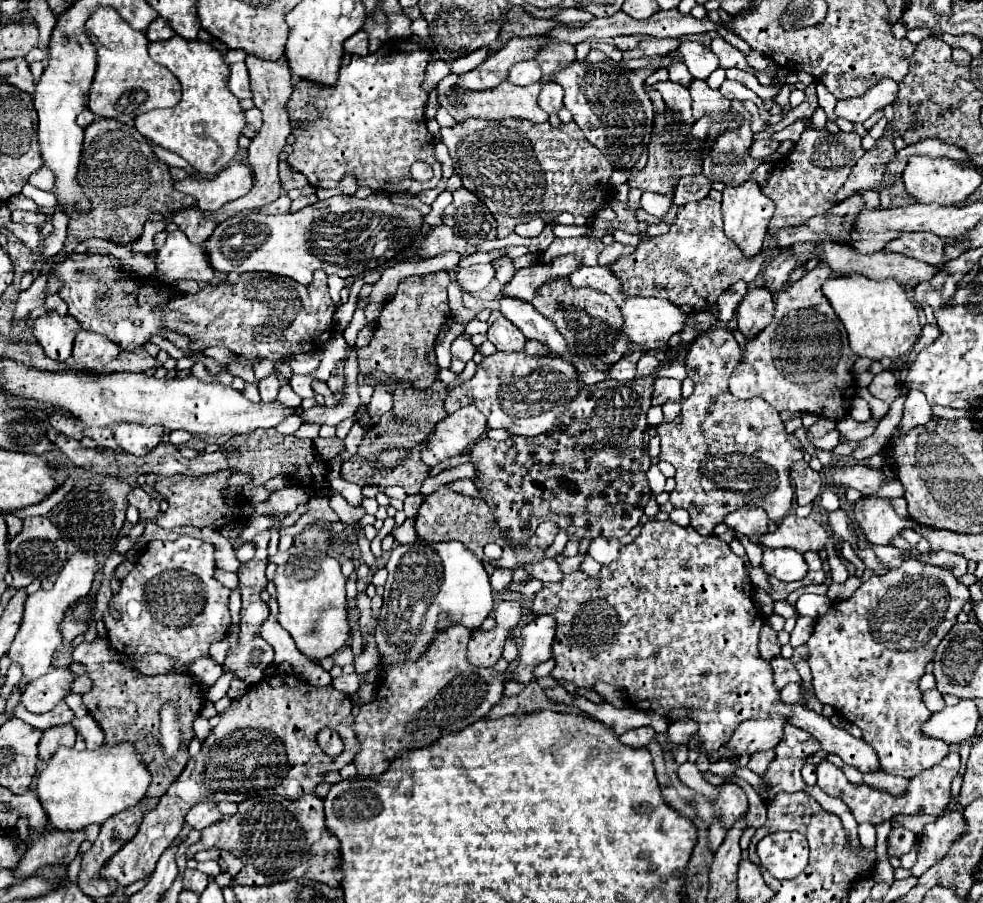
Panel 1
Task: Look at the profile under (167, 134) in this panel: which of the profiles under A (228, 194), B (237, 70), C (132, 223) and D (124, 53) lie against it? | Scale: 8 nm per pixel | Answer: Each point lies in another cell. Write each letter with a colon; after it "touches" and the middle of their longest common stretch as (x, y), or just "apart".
A: touches (221, 170)
B: touches (228, 87)
C: touches (141, 134)
D: touches (170, 72)

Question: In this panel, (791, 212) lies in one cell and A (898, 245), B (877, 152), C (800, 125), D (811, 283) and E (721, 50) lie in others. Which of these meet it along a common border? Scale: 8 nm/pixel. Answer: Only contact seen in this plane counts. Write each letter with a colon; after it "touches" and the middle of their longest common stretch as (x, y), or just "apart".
A: apart
B: touches (847, 178)
C: touches (802, 132)
D: apart
E: apart

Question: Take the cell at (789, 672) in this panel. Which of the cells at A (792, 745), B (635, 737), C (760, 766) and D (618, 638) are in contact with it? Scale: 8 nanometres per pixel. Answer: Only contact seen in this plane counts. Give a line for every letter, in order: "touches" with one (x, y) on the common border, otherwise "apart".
A: apart
B: apart
C: apart
D: touches (773, 677)

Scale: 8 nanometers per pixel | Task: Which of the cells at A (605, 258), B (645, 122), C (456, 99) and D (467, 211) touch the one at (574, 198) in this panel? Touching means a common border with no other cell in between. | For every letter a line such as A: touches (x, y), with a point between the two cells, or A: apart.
A: apart
B: touches (591, 142)
C: touches (502, 118)
D: touches (484, 204)

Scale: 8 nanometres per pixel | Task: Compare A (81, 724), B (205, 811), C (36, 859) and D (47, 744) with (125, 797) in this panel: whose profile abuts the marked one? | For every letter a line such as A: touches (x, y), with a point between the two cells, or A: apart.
A: touches (95, 748)
B: apart
C: touches (65, 830)
D: touches (58, 749)

